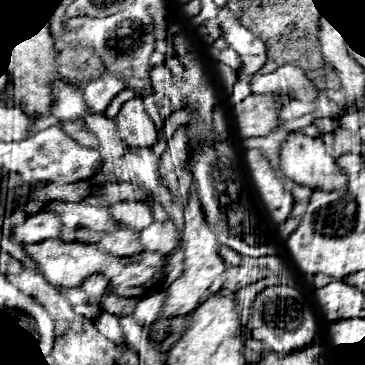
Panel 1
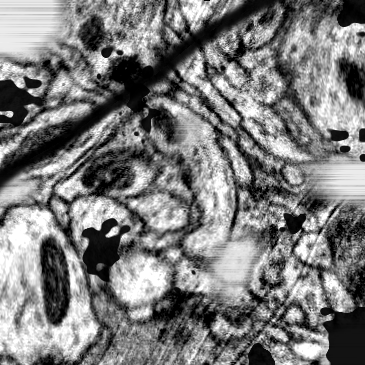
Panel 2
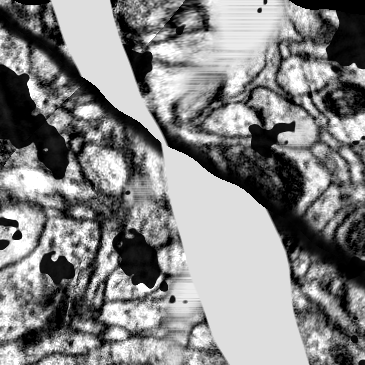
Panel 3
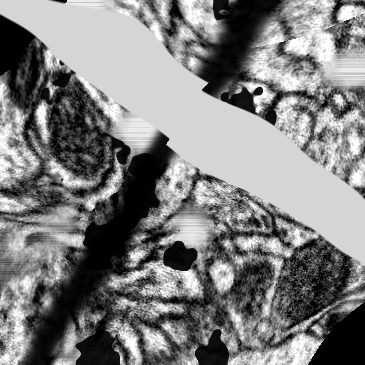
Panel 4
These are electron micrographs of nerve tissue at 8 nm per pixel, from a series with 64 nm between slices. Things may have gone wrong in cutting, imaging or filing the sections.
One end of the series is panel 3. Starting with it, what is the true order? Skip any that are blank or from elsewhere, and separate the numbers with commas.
3, 1, 4, 2

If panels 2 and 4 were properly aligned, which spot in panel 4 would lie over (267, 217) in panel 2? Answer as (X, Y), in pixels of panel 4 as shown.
(225, 211)

